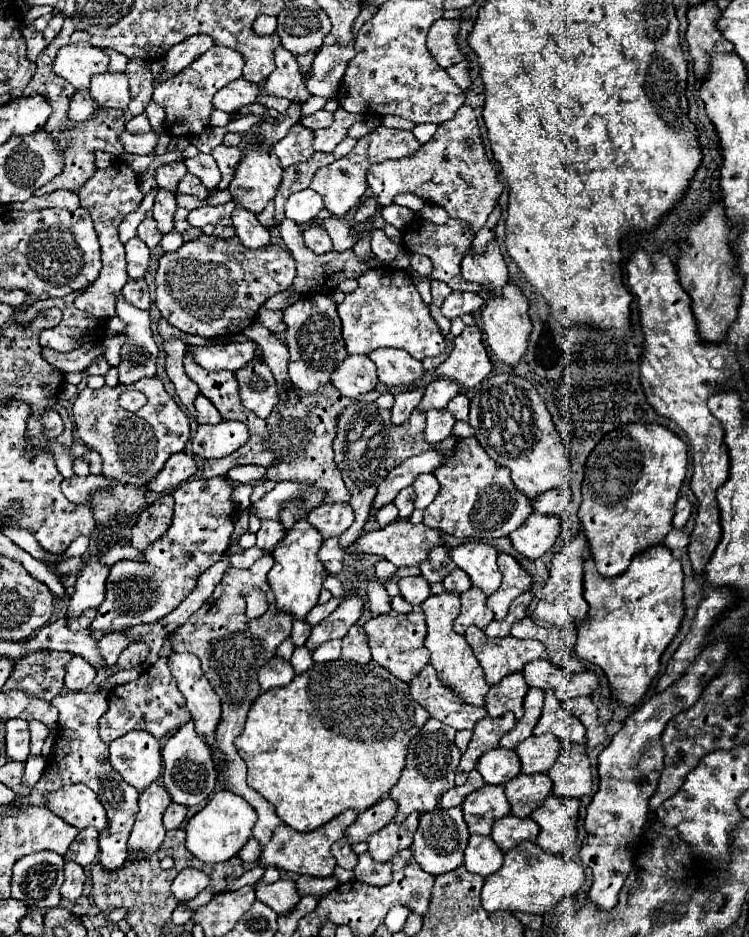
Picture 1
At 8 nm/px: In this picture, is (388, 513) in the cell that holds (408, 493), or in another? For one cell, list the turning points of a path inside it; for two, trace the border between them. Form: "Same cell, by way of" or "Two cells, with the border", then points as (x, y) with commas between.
Two cells, with the border (393, 502), (396, 505), (396, 508), (399, 510), (399, 519)

